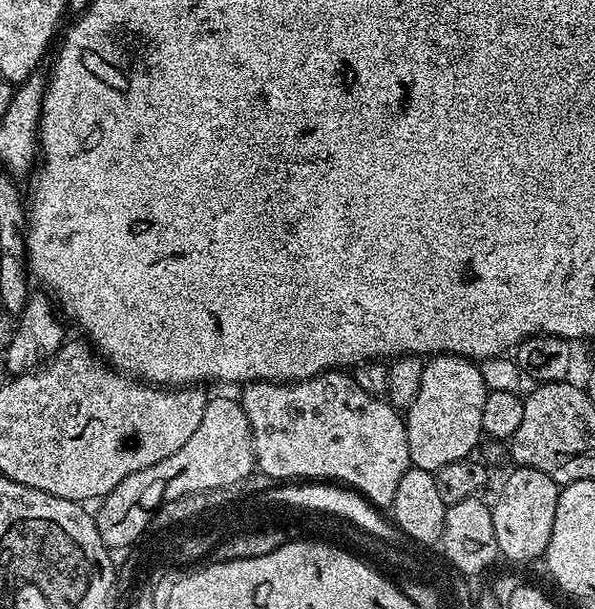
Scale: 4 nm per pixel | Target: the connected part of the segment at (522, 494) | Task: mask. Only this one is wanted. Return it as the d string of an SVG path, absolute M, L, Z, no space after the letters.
M520 466L512 470L514 472L506 478L505 485L501 488L501 497L491 504L497 550L509 560L540 561L551 542L551 526L555 526L559 485L547 478L543 470Z

